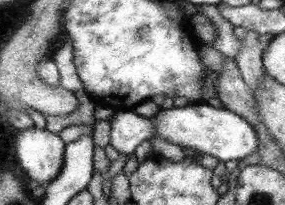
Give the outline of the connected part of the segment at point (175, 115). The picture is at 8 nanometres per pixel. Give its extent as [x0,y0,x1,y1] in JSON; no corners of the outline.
[152,103,260,161]

